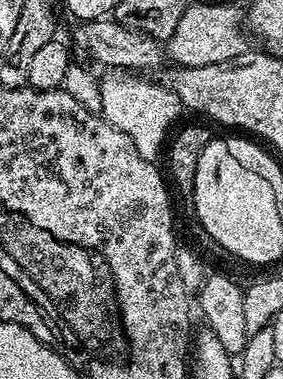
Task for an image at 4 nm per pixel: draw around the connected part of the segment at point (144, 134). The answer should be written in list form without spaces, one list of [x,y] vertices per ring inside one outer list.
[[[109,70],[100,77],[101,111],[100,115],[115,130],[123,130],[131,142],[135,142],[135,150],[143,154],[143,158],[157,162],[162,159],[163,149],[167,144],[167,137],[171,129],[178,123],[177,119],[183,115],[179,98],[169,88],[160,82],[152,84],[149,80],[140,80],[140,75],[126,74],[121,70]]]

